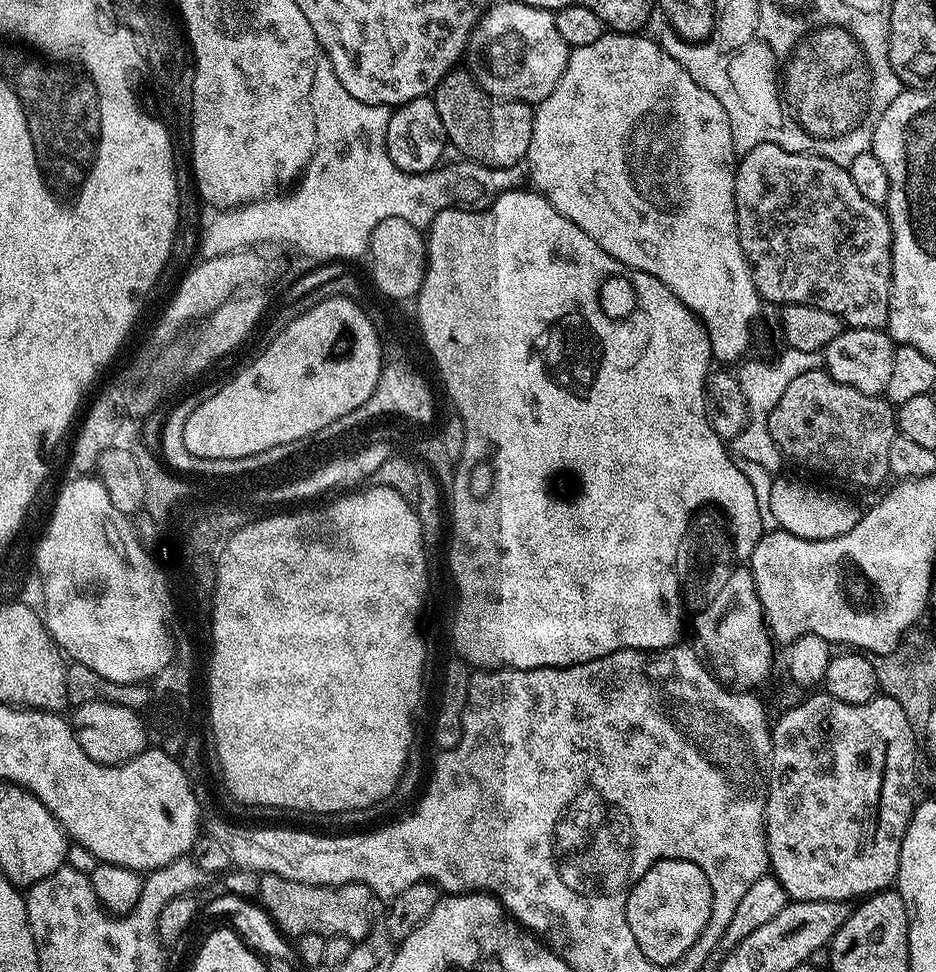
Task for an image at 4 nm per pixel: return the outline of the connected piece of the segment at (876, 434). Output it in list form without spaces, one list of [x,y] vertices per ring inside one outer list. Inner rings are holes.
[[[815,368],[806,374],[798,374],[790,386],[778,398],[778,406],[768,416],[768,429],[772,441],[778,445],[789,461],[801,464],[820,476],[833,476],[844,484],[860,488],[863,484],[880,484],[889,479],[890,442],[896,437],[896,413],[893,405],[880,396],[867,396],[862,390],[854,390],[838,382],[826,370]]]

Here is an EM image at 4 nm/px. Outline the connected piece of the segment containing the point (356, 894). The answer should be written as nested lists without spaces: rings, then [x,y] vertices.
[[[269,872],[263,873],[260,876],[260,891],[258,893],[258,903],[261,908],[268,913],[269,918],[273,920],[276,924],[276,927],[284,934],[285,937],[288,938],[297,938],[306,934],[318,934],[325,938],[329,936],[341,936],[342,938],[346,938],[353,942],[359,942],[367,938],[370,933],[373,931],[372,928],[372,903],[374,903],[374,897],[372,895],[372,891],[366,887],[366,885],[361,884],[359,882],[354,884],[339,884],[338,886],[334,886],[331,888],[330,886],[318,886],[317,884],[307,884],[306,882],[294,882],[293,880],[287,880],[286,878],[282,878],[278,874],[270,874]]]

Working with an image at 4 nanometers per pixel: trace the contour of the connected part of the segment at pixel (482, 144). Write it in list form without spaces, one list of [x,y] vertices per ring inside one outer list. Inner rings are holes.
[[[466,70],[447,72],[441,79],[434,93],[438,106],[438,118],[442,118],[444,135],[447,143],[452,144],[461,153],[463,159],[474,164],[485,164],[495,168],[509,168],[521,163],[530,150],[530,138],[534,134],[534,108],[531,104],[524,104],[520,100],[498,100],[483,92],[476,85],[476,80]]]

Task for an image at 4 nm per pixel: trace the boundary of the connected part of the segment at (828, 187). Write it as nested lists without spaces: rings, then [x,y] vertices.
[[[759,144],[739,157],[734,178],[734,198],[736,199],[736,225],[738,238],[742,242],[744,256],[752,267],[754,286],[758,290],[761,301],[768,300],[775,306],[786,304],[809,304],[818,310],[826,310],[834,314],[848,328],[883,329],[888,323],[888,307],[890,306],[890,282],[892,281],[892,227],[888,221],[887,211],[881,205],[862,198],[858,186],[854,186],[854,178],[850,178],[847,167],[835,164],[811,152],[791,152],[777,144]]]

